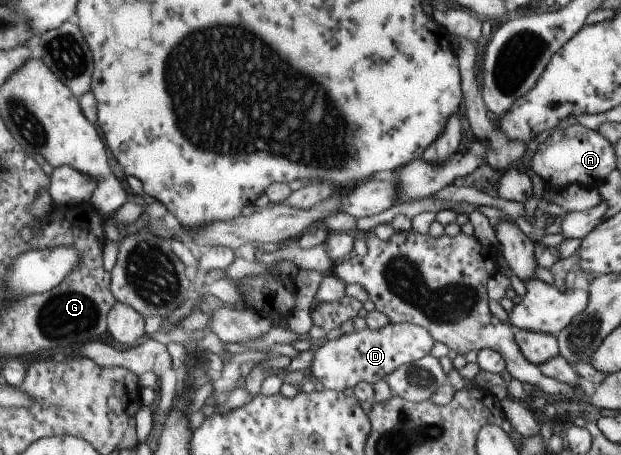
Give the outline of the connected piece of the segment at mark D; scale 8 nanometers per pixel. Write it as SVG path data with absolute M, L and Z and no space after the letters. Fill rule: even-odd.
M390 323L378 330L370 330L366 327L332 340L325 337L322 341L316 343L316 346L312 349L312 361L306 372L313 382L318 381L324 389L334 390L334 392L342 392L344 388L353 388L360 381L373 385L379 380L385 380L386 376L392 370L396 370L398 366L418 360L424 355L430 355L433 342L434 340L427 330L413 324Z

